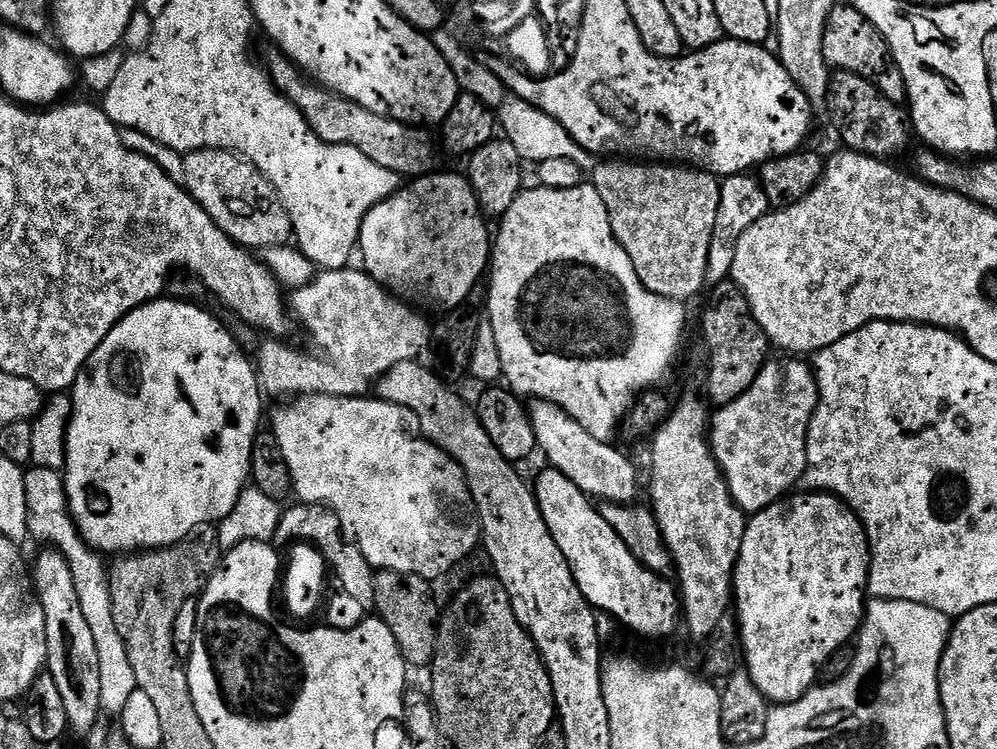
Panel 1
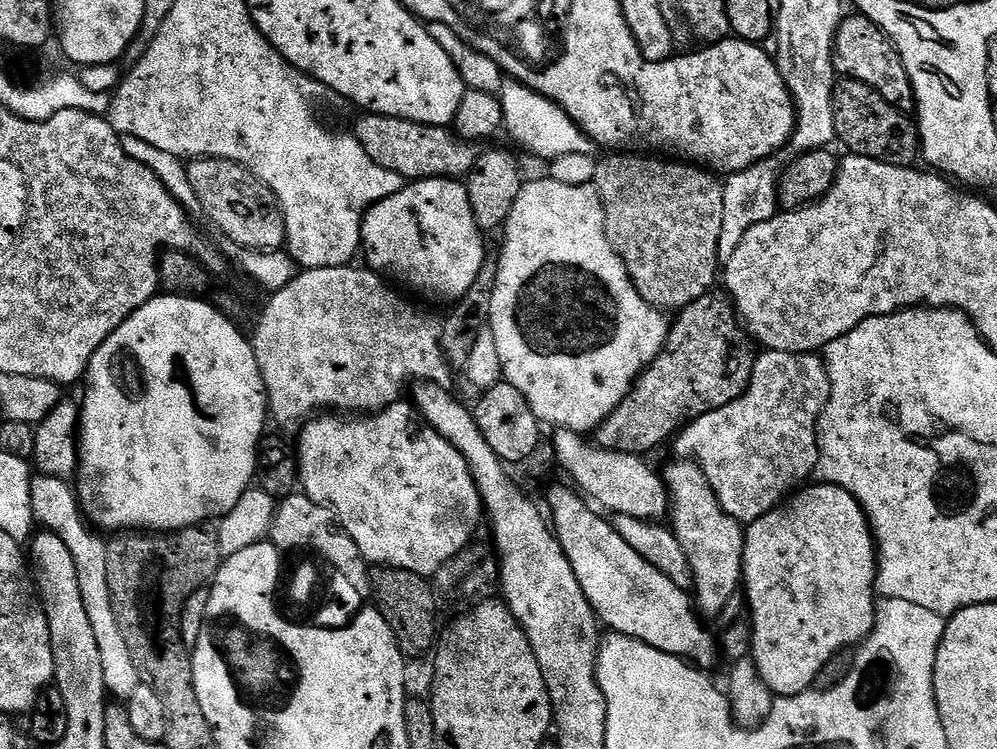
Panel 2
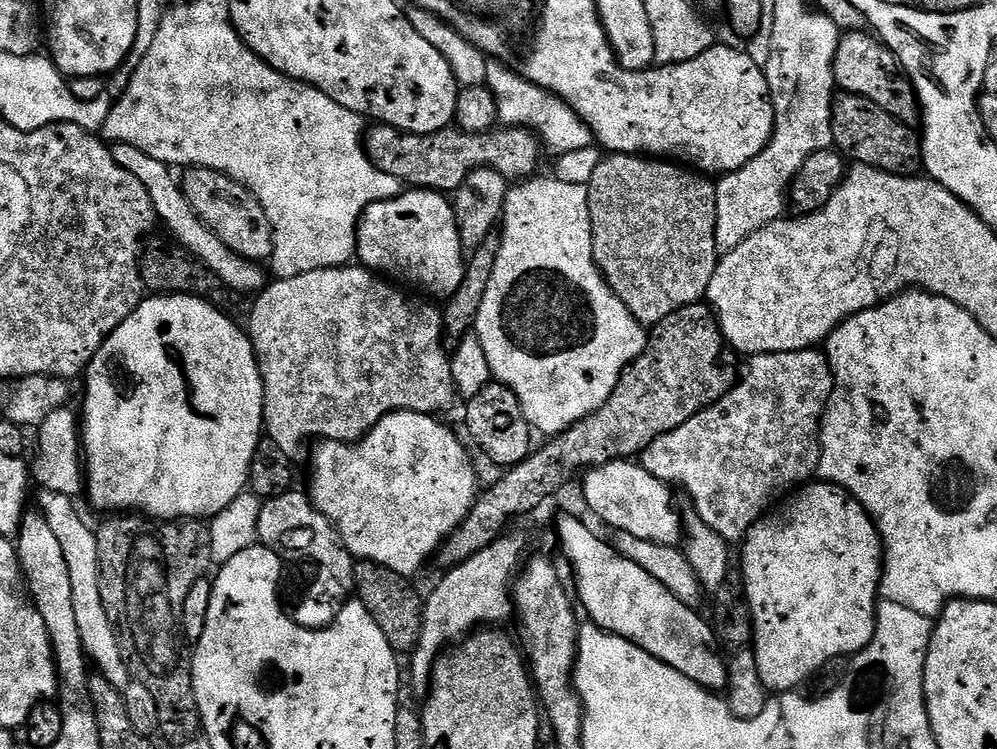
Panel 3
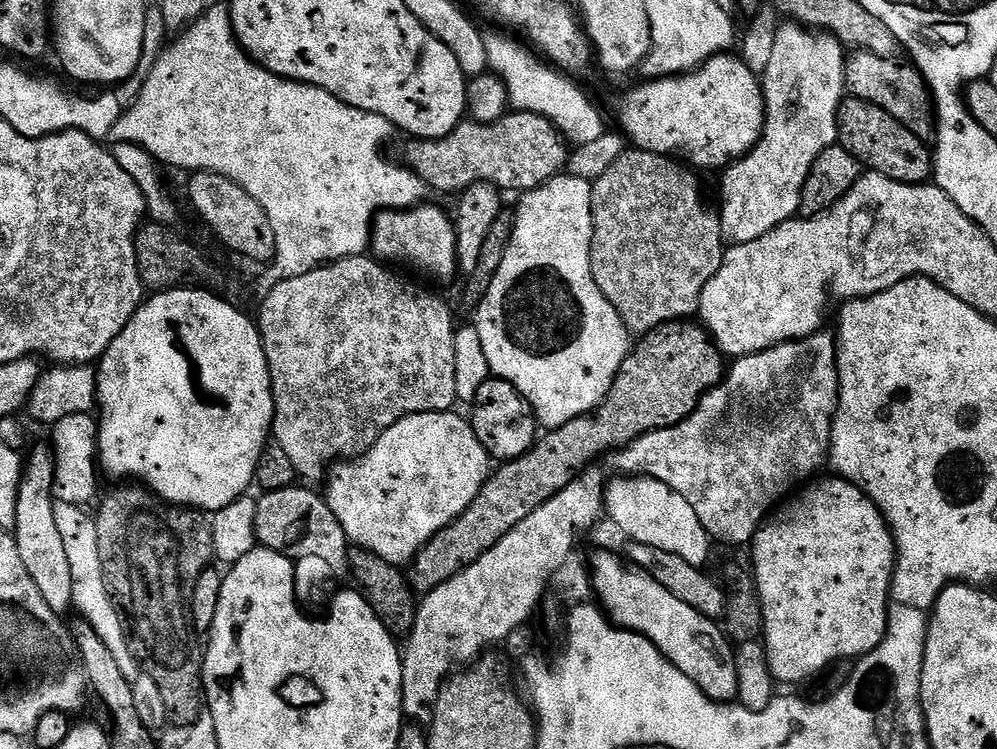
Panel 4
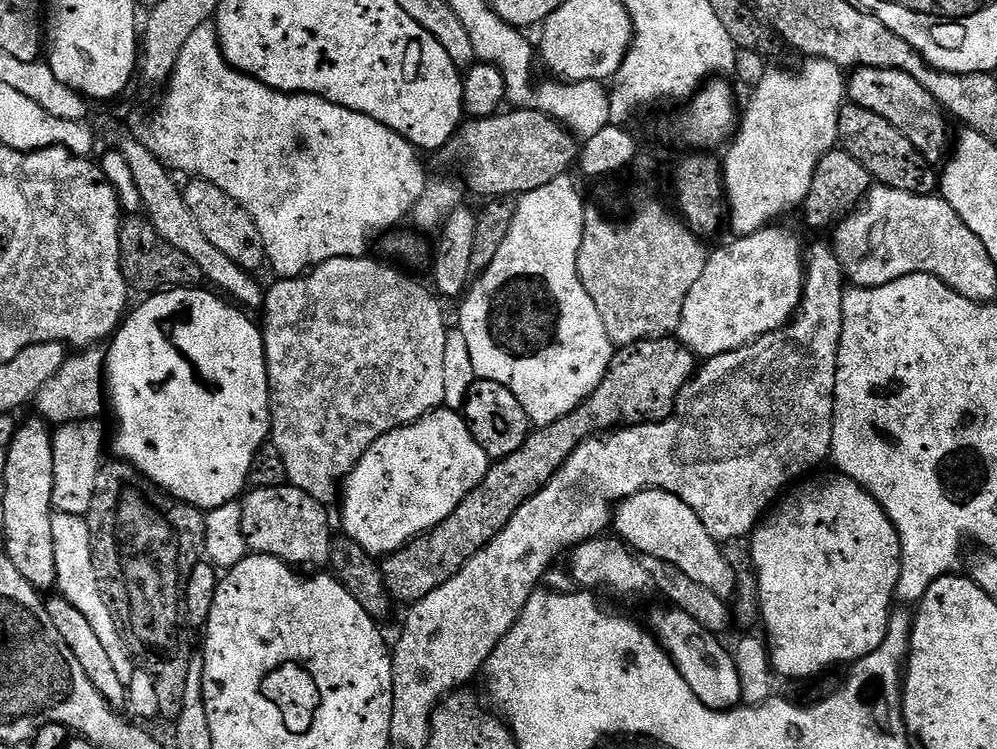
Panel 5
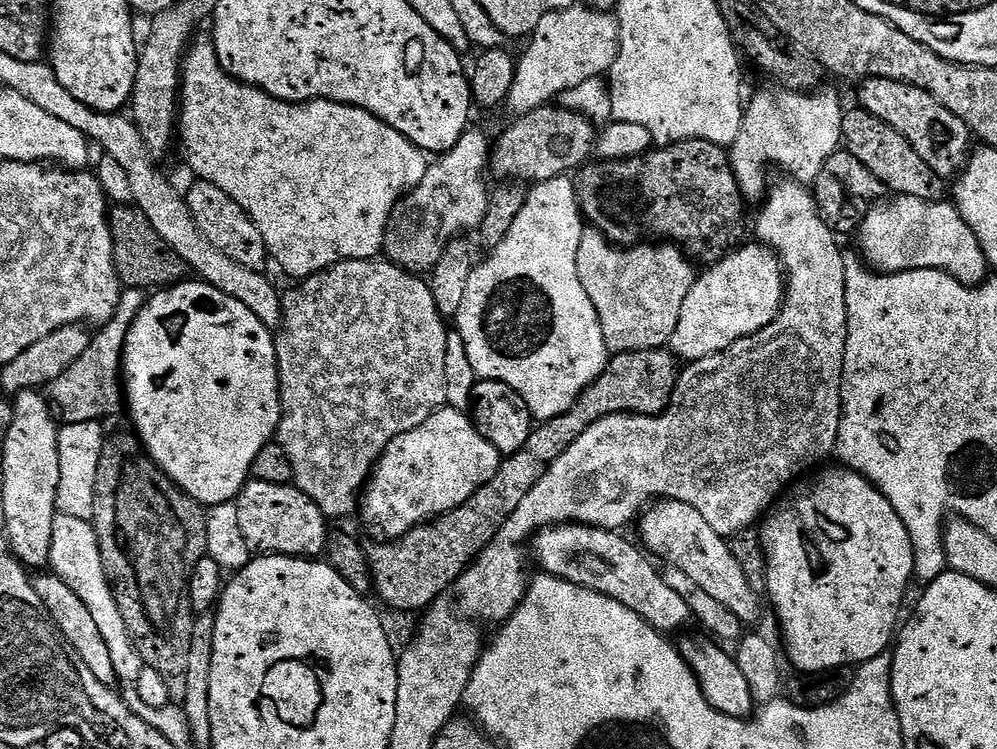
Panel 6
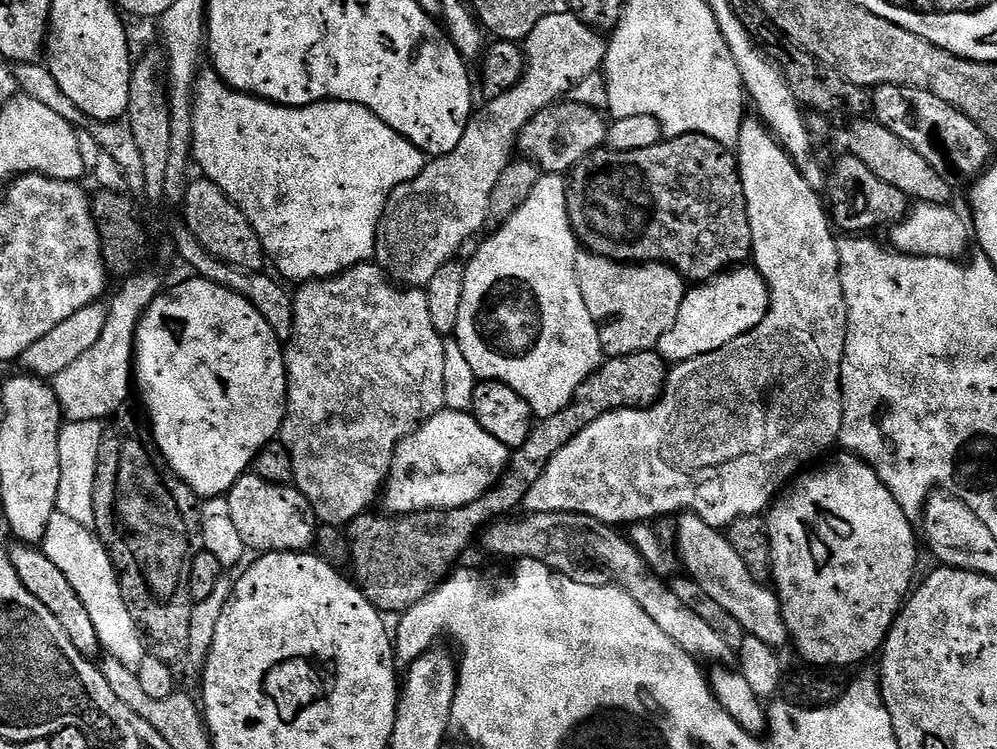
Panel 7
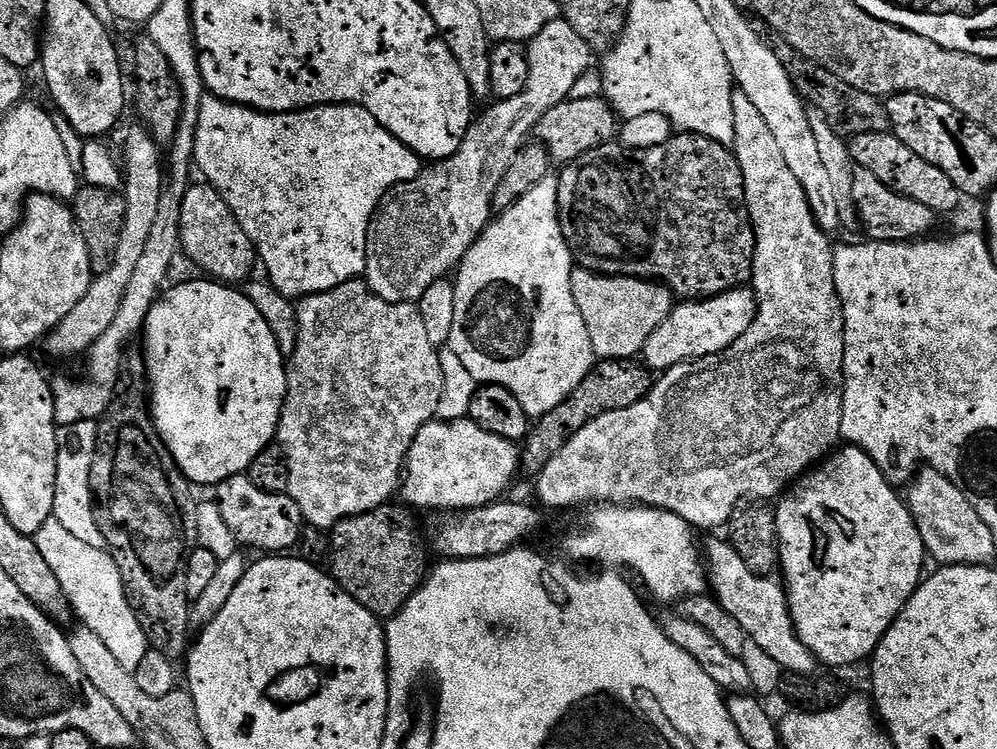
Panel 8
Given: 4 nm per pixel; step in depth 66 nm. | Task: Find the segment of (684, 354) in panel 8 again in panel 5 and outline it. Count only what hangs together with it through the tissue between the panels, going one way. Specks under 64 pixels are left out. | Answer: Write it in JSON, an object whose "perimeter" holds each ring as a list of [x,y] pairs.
{"perimeter":[[[769,226],[763,228],[760,232],[755,232],[749,236],[742,236],[733,239],[733,244],[728,244],[725,248],[720,248],[717,252],[713,251],[709,255],[706,264],[706,270],[702,270],[702,278],[698,278],[698,282],[694,282],[694,290],[690,290],[690,294],[684,303],[682,310],[682,318],[680,319],[680,327],[678,329],[678,338],[699,357],[711,358],[718,354],[726,354],[730,350],[738,350],[747,344],[753,344],[758,338],[762,338],[766,334],[770,334],[774,330],[783,328],[789,323],[800,310],[800,302],[804,299],[804,278],[806,275],[806,252],[800,249],[800,240],[792,232],[787,232],[784,228],[776,228],[780,226]]]}

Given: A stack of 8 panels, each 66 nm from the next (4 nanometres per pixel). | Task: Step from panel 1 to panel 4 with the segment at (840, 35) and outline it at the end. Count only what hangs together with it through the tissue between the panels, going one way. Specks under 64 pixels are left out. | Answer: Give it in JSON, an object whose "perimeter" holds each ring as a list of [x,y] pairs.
{"perimeter":[[[853,51],[844,66],[844,82],[851,95],[868,100],[874,106],[886,110],[906,130],[922,141],[927,141],[934,132],[934,101],[924,77],[911,63],[899,64],[892,56],[879,56],[873,52]]]}

